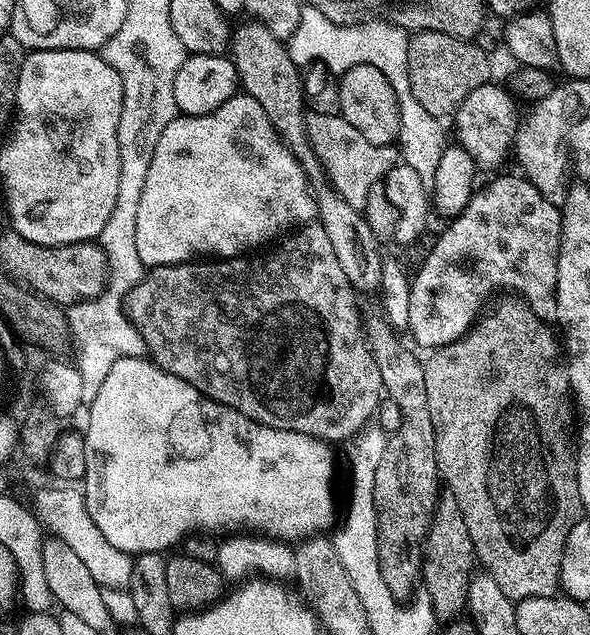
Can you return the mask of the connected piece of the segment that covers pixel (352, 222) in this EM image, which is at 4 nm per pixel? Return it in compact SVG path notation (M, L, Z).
M247 22L240 23L237 27L235 24L230 31L230 58L236 67L239 86L243 94L254 97L254 101L262 105L262 110L266 112L266 117L270 117L270 125L274 125L280 142L287 145L288 151L304 170L312 196L316 198L318 222L326 229L330 245L334 245L334 253L338 256L338 265L342 265L342 273L346 273L348 280L357 288L375 288L381 282L381 248L374 233L370 233L370 225L366 225L363 214L354 205L344 201L332 187L310 145L301 68L290 57L285 40L274 37L274 33L270 33L270 29L266 29L266 25L260 22Z

